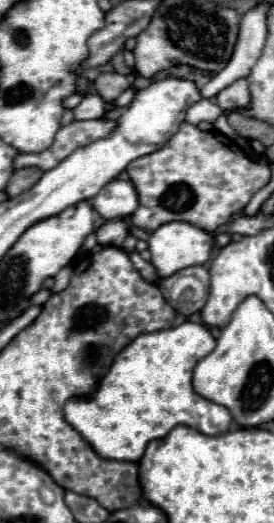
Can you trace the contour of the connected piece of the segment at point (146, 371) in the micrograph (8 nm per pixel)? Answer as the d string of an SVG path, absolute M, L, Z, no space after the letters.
M183 323L173 329L155 331L155 333L141 333L135 337L123 351L119 351L113 359L111 369L99 381L97 389L85 397L71 397L65 403L65 421L81 433L81 437L91 445L91 449L103 457L113 461L131 461L137 463L149 441L163 439L173 427L187 425L203 435L221 435L231 425L231 415L225 407L215 405L203 397L199 397L191 387L191 373L195 365L207 357L215 347L215 339L209 329L201 323Z

